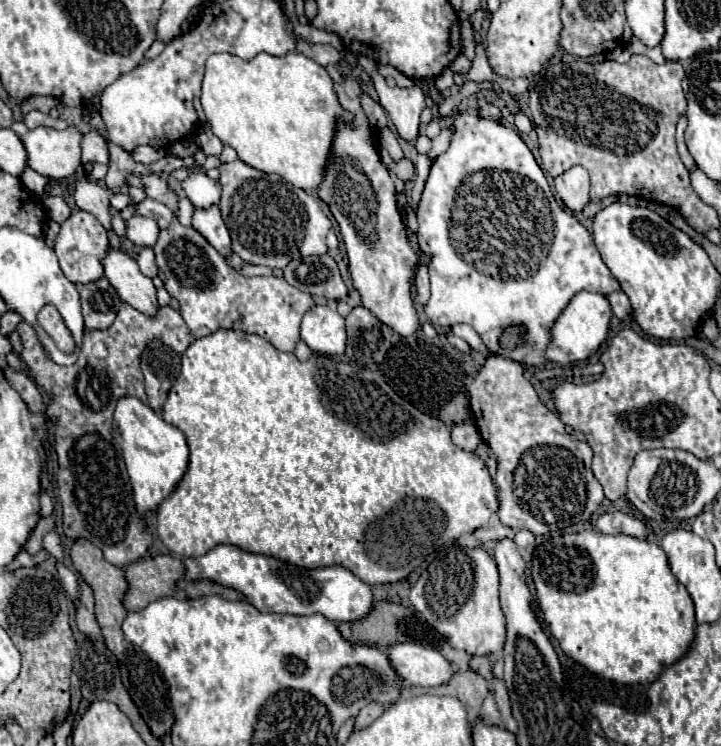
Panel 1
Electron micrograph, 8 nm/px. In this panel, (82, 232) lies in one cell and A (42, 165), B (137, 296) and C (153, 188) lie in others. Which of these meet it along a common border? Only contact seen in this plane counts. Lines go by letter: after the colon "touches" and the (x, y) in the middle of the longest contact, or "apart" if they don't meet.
A: apart
B: touches (101, 260)
C: apart

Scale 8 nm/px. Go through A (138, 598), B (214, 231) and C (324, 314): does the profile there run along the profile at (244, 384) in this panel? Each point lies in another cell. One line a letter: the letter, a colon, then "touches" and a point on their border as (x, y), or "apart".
A: touches (175, 555)
B: apart
C: touches (328, 355)

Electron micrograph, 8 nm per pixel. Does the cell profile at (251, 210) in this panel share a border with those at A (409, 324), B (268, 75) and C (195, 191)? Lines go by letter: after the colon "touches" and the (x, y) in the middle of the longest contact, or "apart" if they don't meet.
A: touches (321, 201)
B: touches (277, 174)
C: touches (221, 191)

